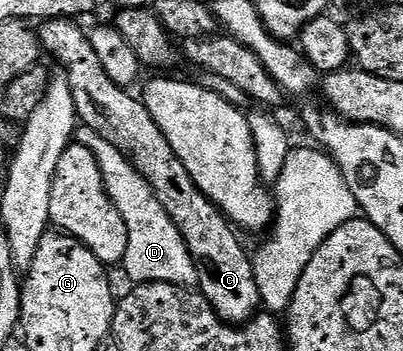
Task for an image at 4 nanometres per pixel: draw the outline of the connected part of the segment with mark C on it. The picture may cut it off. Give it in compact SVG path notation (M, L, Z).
M54 17L39 26L40 44L60 60L63 76L68 78L74 95L79 124L93 129L113 142L117 149L132 162L148 180L156 192L164 210L184 236L188 250L202 266L198 285L212 305L229 325L241 326L252 320L261 308L258 283L254 279L254 267L250 253L244 250L237 232L224 212L204 194L170 145L162 127L154 121L154 115L145 107L139 96L131 97L127 88L118 86L107 74L107 67L92 46L92 38L75 20Z

